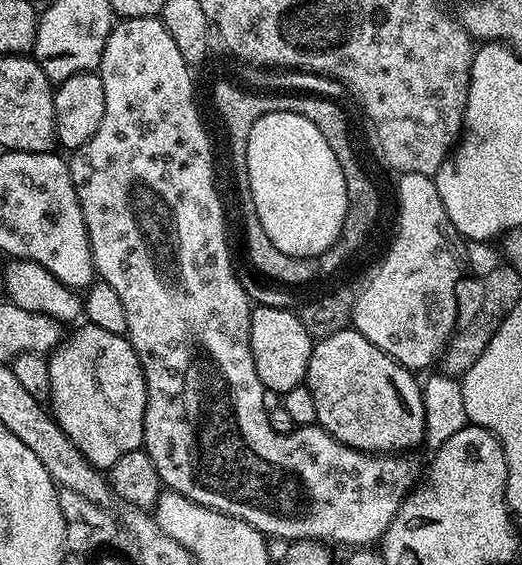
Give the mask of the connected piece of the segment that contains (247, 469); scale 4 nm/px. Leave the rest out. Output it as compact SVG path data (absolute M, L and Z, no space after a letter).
M147 16L146 18L123 18L117 19L112 25L110 34L106 38L106 46L102 50L102 58L100 59L100 67L98 74L102 78L102 91L106 98L106 111L102 113L102 122L98 126L98 130L94 133L94 138L90 138L90 142L86 142L86 146L75 149L71 153L68 160L68 169L72 175L74 182L74 190L78 194L78 202L82 206L82 218L86 222L86 230L90 238L90 250L94 258L94 266L96 267L96 275L101 281L110 286L114 286L114 291L118 294L118 298L122 301L122 306L126 309L126 324L128 326L127 338L134 346L134 350L140 356L140 365L144 371L146 378L146 422L144 423L144 443L143 451L147 452L148 456L154 462L154 466L160 475L161 485L165 489L182 494L186 498L190 498L194 502L198 502L207 508L218 510L222 514L230 514L234 518L242 518L242 522L250 522L250 526L254 526L259 532L264 533L269 538L284 540L283 542L295 542L297 540L318 540L327 542L329 545L337 546L336 544L356 544L352 546L372 546L383 537L384 531L390 526L390 522L394 518L394 514L398 514L398 506L402 506L402 502L408 496L408 493L416 487L422 476L422 464L415 460L415 455L412 454L377 454L374 452L360 452L356 448L346 446L342 442L338 442L338 438L334 438L331 434L324 431L319 426L298 426L290 434L278 434L274 430L274 426L270 426L268 421L268 408L264 404L264 396L266 397L266 389L262 386L262 382L258 378L258 370L254 370L254 354L250 350L250 318L252 317L253 301L248 301L248 292L240 285L240 280L236 277L236 272L232 269L232 256L228 253L228 232L224 229L224 204L220 201L220 192L216 189L216 168L212 165L212 140L208 137L208 132L204 129L204 124L200 121L200 112L196 109L196 88L192 85L193 69L188 65L186 60L182 58L181 51L178 50L177 43L170 36L170 31L166 30L160 18L155 16Z

